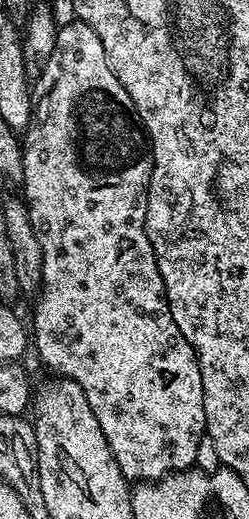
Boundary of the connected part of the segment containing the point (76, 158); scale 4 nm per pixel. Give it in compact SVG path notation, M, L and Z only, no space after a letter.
M72 21L73 23L62 22L57 29L57 40L55 41L55 49L53 56L49 58L47 64L47 72L49 71L49 84L45 87L45 92L42 93L41 99L36 100L35 110L33 112L33 121L29 124L23 135L23 181L20 186L25 190L23 194L25 207L29 210L31 217L31 225L35 229L35 233L39 237L39 245L43 245L43 281L41 282L41 294L36 300L37 303L37 324L32 324L31 331L35 336L35 351L41 354L41 359L50 367L50 372L56 373L58 376L74 379L81 386L83 393L87 393L87 401L91 401L91 409L95 413L96 419L99 421L99 429L103 429L103 437L107 437L107 445L111 445L111 453L115 457L115 461L119 465L119 469L125 474L126 479L130 481L156 481L164 477L164 475L172 475L174 471L188 471L194 466L196 454L198 452L199 441L205 434L205 410L203 409L203 377L199 369L199 361L197 354L193 352L193 346L187 341L187 337L183 337L183 333L179 333L179 325L175 325L175 321L171 317L171 309L169 303L165 299L165 282L159 273L159 265L157 258L153 252L153 247L149 243L149 234L145 228L145 210L147 209L147 197L149 196L149 178L153 172L153 149L149 145L149 136L145 133L145 128L141 125L141 119L137 115L135 105L131 101L131 97L127 93L127 89L123 89L123 85L119 85L119 77L115 77L115 73L111 69L111 65L107 61L107 53L103 53L103 41L99 41L95 29L91 29L91 25L80 21Z

